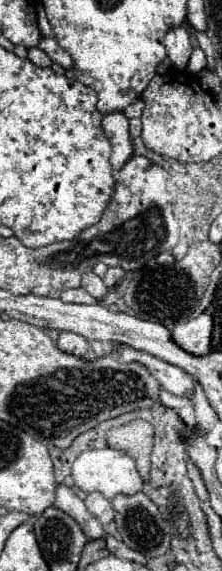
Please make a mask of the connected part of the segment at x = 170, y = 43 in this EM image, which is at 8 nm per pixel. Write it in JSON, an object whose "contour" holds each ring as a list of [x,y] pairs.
{"contour":[[[185,27],[169,29],[167,35],[165,35],[165,47],[167,47],[167,55],[169,55],[171,63],[177,69],[185,69],[185,65],[187,65],[187,61],[191,57],[191,51],[193,51],[187,29]]]}

